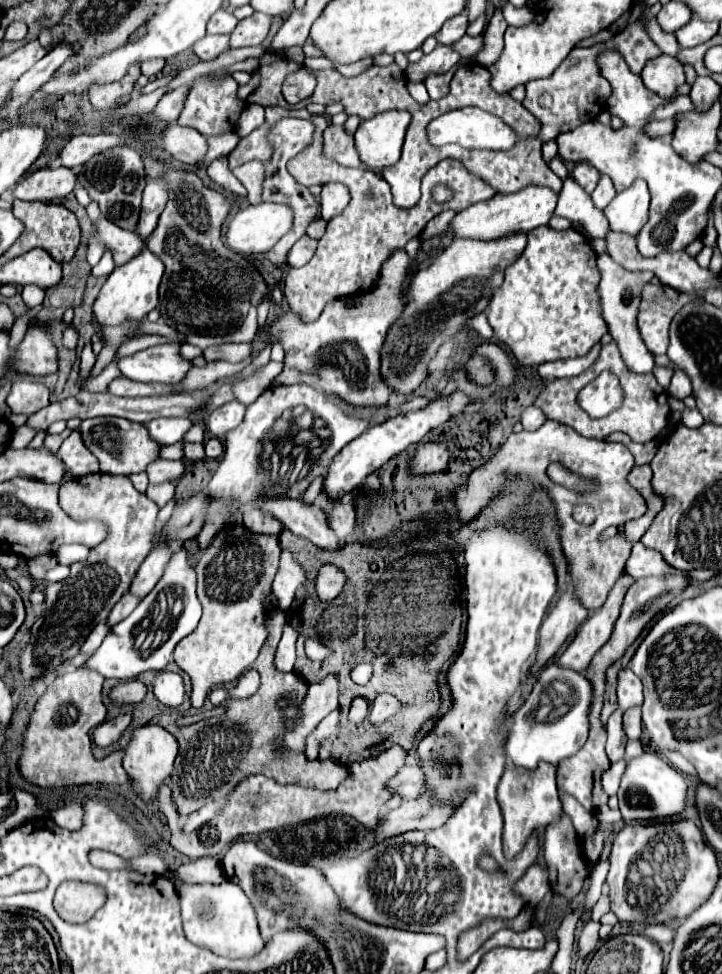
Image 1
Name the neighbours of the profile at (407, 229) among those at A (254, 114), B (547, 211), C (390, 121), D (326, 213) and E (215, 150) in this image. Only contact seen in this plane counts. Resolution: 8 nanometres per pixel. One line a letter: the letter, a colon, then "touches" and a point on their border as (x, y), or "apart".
A: touches (259, 125)
B: touches (477, 202)
C: touches (370, 169)
D: touches (349, 194)
E: touches (235, 147)

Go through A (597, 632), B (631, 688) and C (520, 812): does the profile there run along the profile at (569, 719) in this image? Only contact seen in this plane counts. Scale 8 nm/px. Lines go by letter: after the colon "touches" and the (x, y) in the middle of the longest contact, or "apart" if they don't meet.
A: touches (568, 668)
B: apart
C: touches (534, 768)

